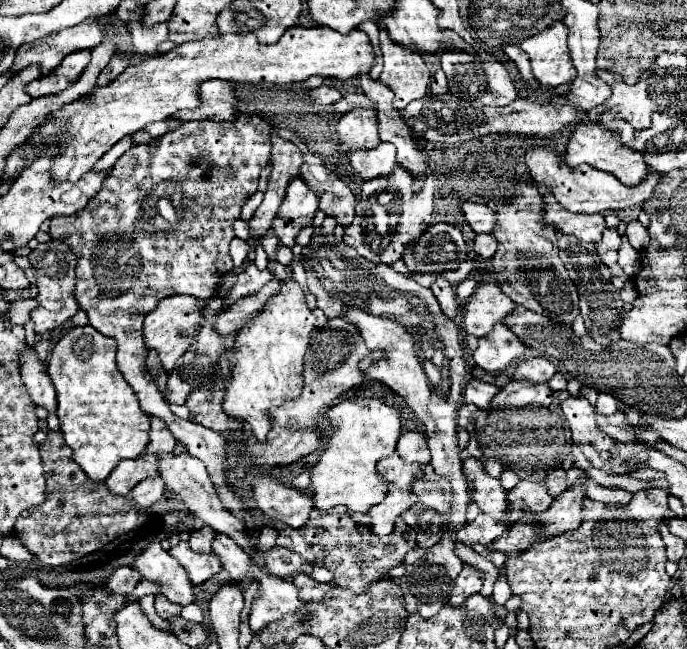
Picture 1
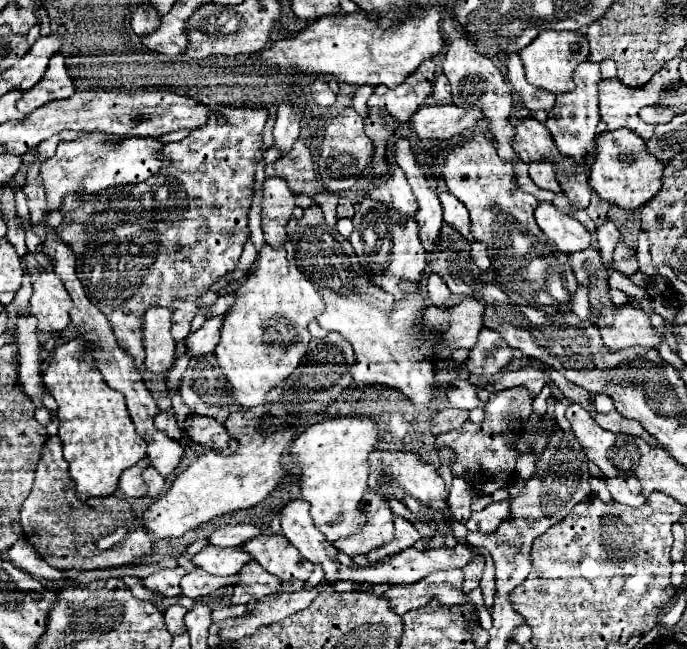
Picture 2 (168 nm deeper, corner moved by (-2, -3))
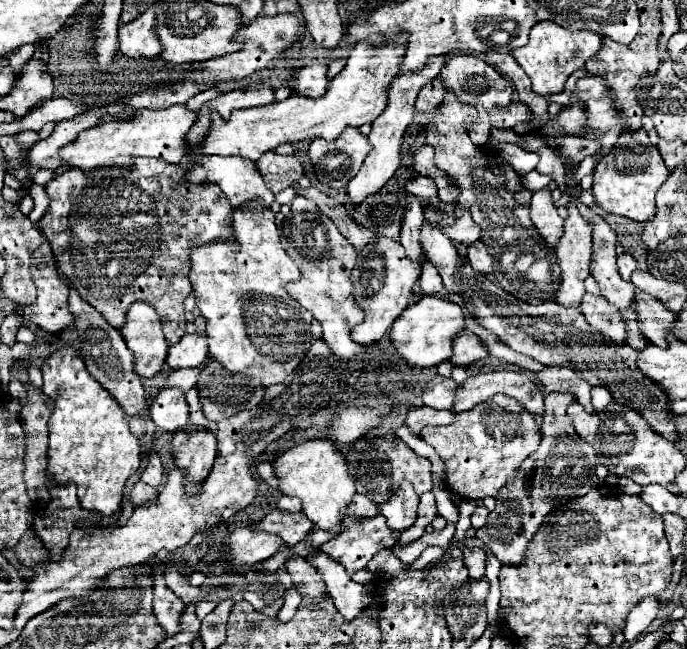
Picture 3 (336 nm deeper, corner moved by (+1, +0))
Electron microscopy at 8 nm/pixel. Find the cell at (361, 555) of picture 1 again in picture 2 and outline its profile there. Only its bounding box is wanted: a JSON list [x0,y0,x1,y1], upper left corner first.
[365,515,419,562]

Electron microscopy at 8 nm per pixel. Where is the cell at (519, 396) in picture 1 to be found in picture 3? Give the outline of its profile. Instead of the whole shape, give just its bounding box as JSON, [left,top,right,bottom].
[420,395,538,499]

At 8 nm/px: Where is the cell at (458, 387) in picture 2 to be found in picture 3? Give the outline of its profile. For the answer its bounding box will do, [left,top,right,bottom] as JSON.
[422,375,458,409]

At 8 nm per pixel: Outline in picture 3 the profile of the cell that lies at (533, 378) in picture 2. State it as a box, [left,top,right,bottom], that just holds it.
[452,371,544,415]

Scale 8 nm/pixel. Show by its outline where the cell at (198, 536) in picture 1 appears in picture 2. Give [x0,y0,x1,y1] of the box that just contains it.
[209,524,263,548]

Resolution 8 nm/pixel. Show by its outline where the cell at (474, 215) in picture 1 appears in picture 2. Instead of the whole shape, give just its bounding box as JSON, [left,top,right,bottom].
[439,192,473,242]

